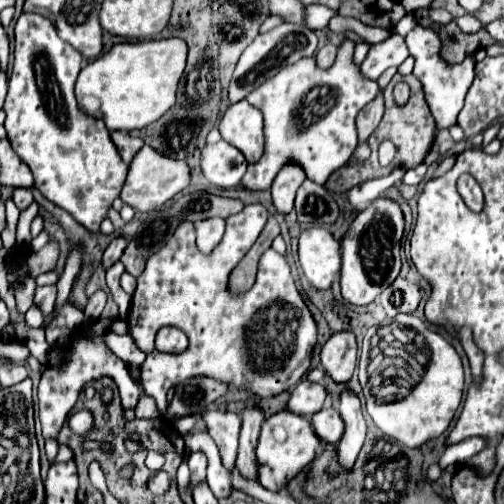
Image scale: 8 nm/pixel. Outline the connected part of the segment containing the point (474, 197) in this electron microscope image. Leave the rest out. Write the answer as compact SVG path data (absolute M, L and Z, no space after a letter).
M462 174L458 178L458 192L460 192L460 196L464 198L464 202L470 210L474 210L474 212L482 210L484 196L482 196L482 190L480 190L478 182L470 174Z

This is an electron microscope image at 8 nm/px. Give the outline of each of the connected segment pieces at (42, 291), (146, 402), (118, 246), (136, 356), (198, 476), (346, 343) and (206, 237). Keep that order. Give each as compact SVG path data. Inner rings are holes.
M42 286L42 288L36 288L34 302L36 302L36 304L42 308L44 316L48 316L48 314L54 310L56 296L58 296L58 290L56 290L56 286Z
M142 396L142 398L140 398L134 414L136 414L136 418L146 418L146 420L160 416L158 406L156 406L156 402L154 402L150 396Z
M116 236L116 238L108 244L108 248L104 250L104 258L102 258L102 262L104 262L106 268L110 268L116 260L120 260L120 256L122 256L126 244L128 244L126 236Z
M108 332L104 336L104 342L106 346L120 358L124 360L128 366L140 366L146 358L146 354L138 348L138 344L134 342L134 338L130 334L124 334L124 336L118 336L114 332Z
M190 454L188 466L190 466L190 488L196 488L198 484L206 482L206 456L204 454Z
M350 330L334 332L324 344L320 358L334 382L348 382L356 366L356 336Z
M210 218L202 222L194 222L196 228L196 244L202 252L210 252L218 240L224 234L224 220L222 218Z

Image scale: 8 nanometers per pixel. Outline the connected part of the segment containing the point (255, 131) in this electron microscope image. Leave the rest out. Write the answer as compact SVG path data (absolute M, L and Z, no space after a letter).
M246 100L232 104L220 120L222 138L238 148L248 164L258 162L264 152L264 122L262 112Z

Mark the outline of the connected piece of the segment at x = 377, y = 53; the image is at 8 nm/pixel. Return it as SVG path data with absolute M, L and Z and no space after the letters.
M392 32L386 40L372 44L366 60L360 64L360 70L366 78L376 80L386 68L400 66L406 58L408 58L408 50L406 50L404 38Z

